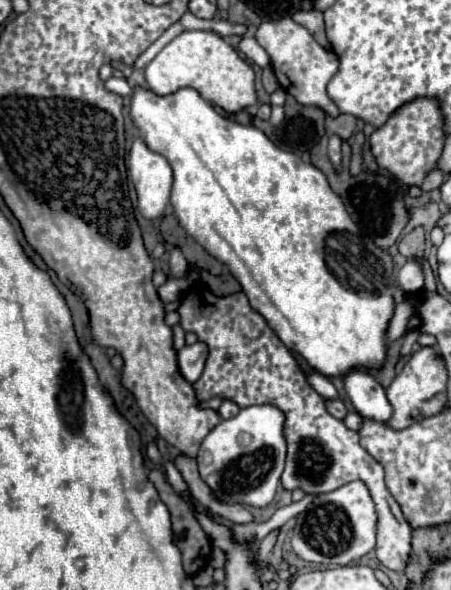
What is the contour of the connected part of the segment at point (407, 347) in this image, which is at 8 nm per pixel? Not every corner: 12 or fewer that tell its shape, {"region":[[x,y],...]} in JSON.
{"region":[[412,329],[404,335],[400,357],[412,354],[418,331]]}

